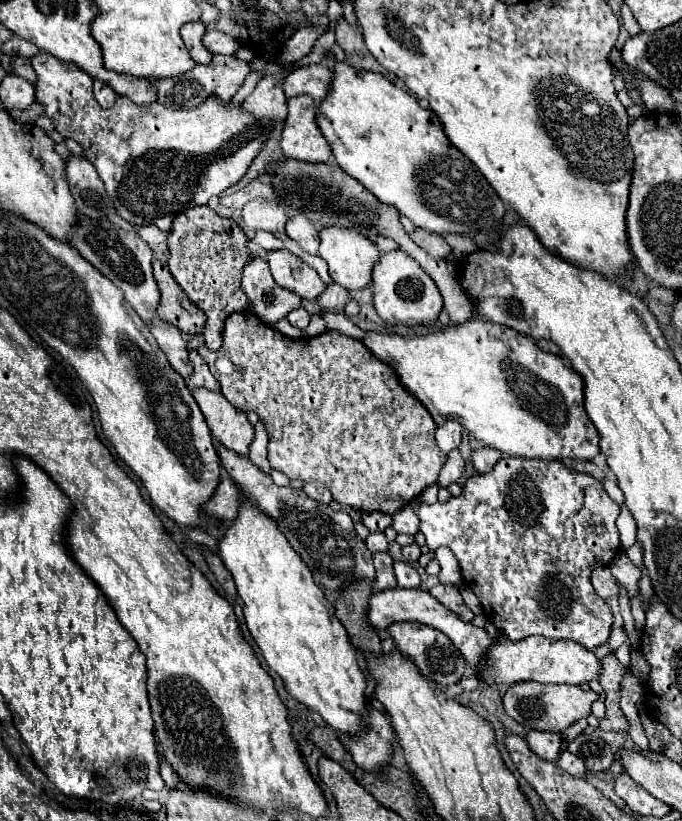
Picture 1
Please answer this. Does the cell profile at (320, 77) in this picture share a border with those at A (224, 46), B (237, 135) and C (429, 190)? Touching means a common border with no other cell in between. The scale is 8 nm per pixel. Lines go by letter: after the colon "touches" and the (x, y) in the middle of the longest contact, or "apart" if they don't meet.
A: apart
B: apart
C: touches (329, 87)

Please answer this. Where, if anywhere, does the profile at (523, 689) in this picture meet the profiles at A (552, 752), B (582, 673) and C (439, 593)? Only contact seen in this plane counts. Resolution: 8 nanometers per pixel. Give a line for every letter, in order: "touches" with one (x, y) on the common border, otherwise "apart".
A: touches (544, 731)
B: touches (539, 683)
C: apart

